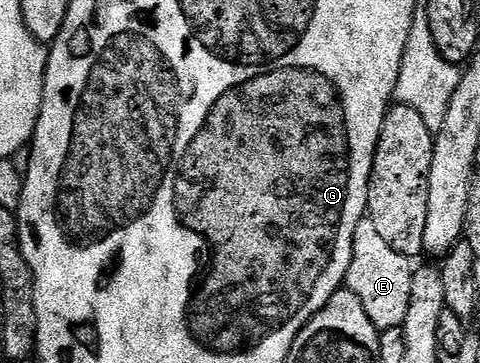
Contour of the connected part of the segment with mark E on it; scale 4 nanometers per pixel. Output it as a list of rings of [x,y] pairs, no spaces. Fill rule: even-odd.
[[[364,218],[360,225],[356,225],[352,241],[352,261],[348,265],[344,287],[360,297],[364,313],[368,313],[372,325],[376,325],[379,332],[403,326],[407,322],[405,319],[412,314],[410,302],[414,272],[411,260],[396,253],[396,249],[392,249],[392,245],[384,241],[383,235],[376,230],[376,225],[372,225],[370,218]]]

